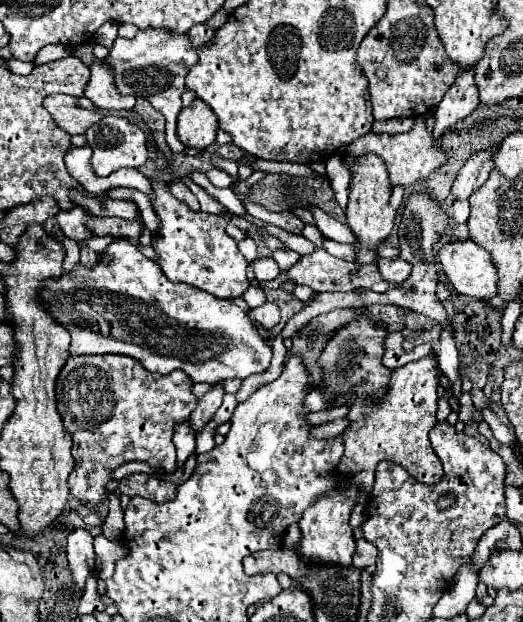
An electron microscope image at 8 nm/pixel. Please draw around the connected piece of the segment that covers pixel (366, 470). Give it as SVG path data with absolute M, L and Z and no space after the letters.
M429 353L421 361L407 363L399 369L391 371L391 383L387 385L387 393L377 401L355 399L349 411L351 425L341 435L345 441L345 453L339 461L339 471L343 475L351 475L351 483L363 487L367 493L373 489L375 467L379 461L387 459L399 463L413 475L417 481L435 485L441 481L441 463L433 453L427 433L437 423L437 387L439 387L439 365L437 357Z

